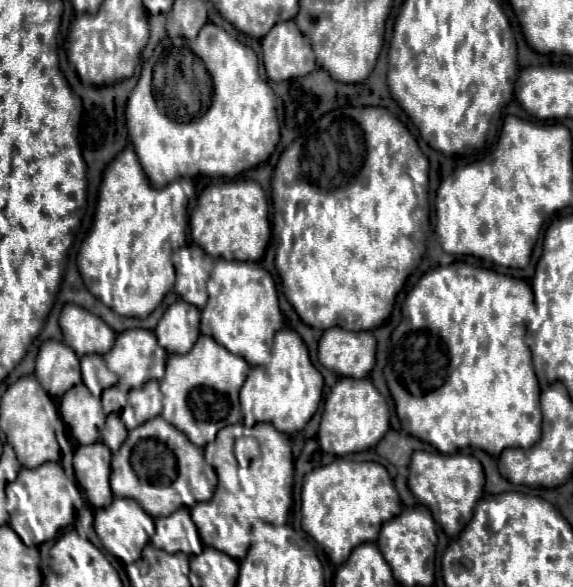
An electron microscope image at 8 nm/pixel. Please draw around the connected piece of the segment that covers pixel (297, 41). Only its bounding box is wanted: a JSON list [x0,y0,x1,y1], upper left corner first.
[262,20,316,82]

